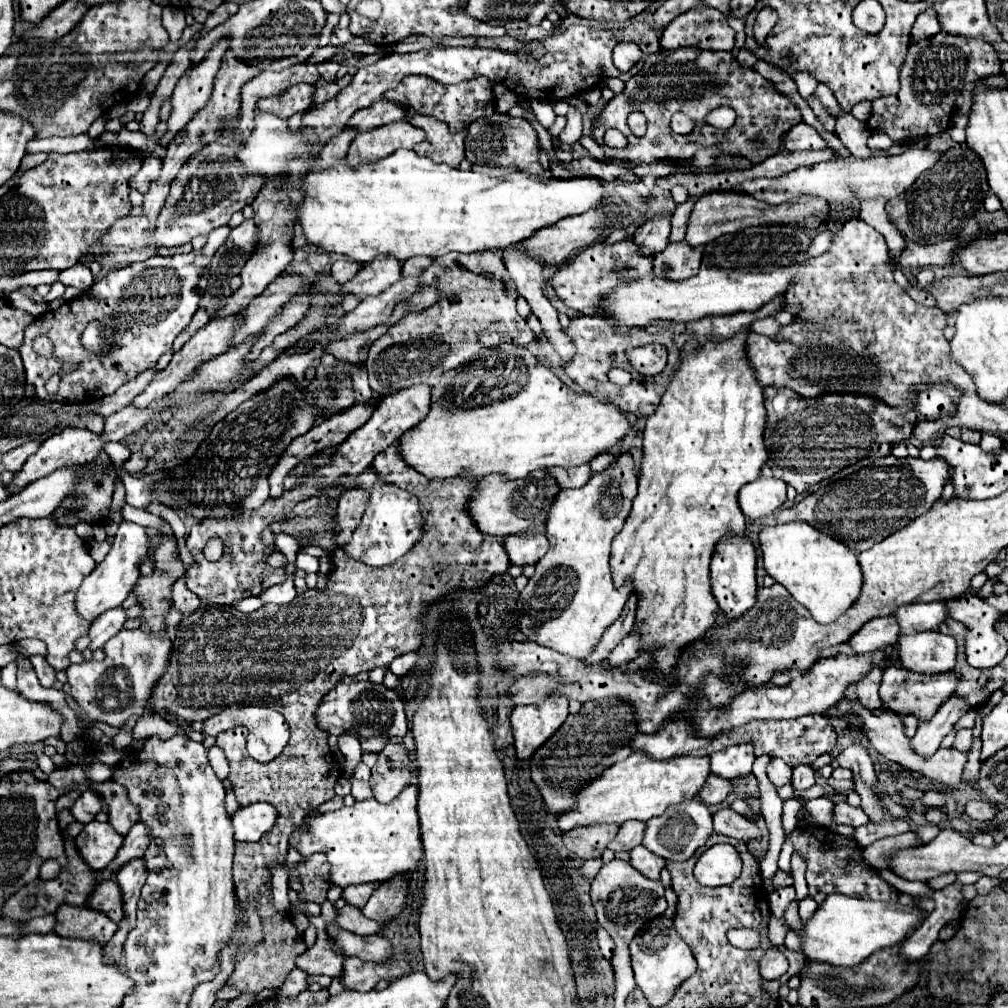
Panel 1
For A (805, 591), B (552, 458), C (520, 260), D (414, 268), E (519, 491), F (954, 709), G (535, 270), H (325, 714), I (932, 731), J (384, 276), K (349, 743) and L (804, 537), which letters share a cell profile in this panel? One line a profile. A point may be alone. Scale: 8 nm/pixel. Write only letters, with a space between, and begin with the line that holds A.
A L
B
C G
D
E
F I
H
J
K

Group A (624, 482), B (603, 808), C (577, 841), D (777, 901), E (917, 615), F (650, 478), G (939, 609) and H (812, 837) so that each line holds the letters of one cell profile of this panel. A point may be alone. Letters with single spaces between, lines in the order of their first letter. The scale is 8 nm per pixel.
A
B
C
D
E G
F
H

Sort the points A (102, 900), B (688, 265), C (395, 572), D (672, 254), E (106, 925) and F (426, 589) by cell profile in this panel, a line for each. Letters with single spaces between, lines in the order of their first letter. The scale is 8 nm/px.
A
B D
C F
E

